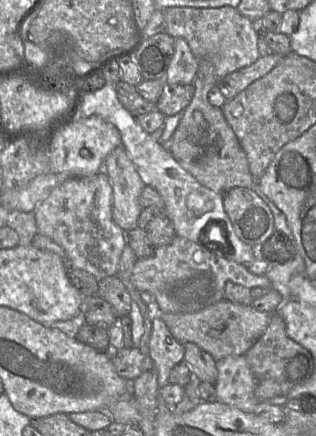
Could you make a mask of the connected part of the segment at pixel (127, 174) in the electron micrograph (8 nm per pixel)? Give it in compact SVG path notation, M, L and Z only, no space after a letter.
M123 145L108 154L102 171L108 175L112 185L113 221L127 233L137 227L143 209L139 199L146 185Z

